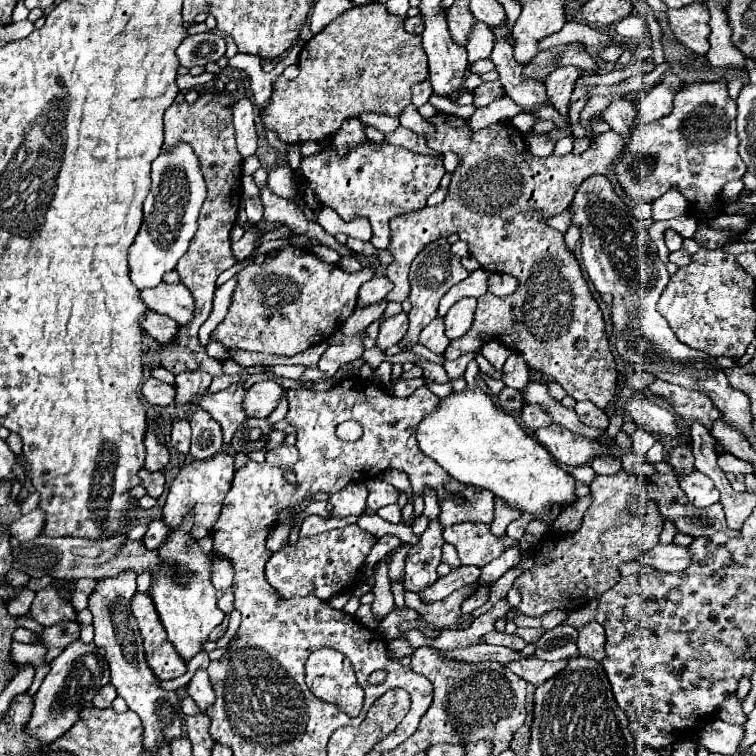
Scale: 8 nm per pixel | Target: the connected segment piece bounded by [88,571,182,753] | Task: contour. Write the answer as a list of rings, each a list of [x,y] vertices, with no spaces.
[[[124,571],[116,577],[108,577],[98,581],[92,595],[88,597],[88,609],[94,615],[94,643],[106,649],[106,659],[112,671],[112,685],[118,695],[128,703],[128,707],[142,719],[144,723],[144,745],[148,753],[154,753],[162,739],[170,741],[172,737],[182,735],[182,711],[180,699],[176,691],[160,689],[160,681],[148,669],[144,659],[144,647],[140,639],[140,631],[136,619],[130,611],[130,601],[136,593],[136,573]]]

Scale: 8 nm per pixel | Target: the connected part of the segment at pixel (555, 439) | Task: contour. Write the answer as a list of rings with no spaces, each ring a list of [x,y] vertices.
[[[556,423],[534,431],[534,437],[552,453],[552,457],[562,465],[584,465],[590,463],[598,455],[618,455],[616,447],[612,451],[608,445],[602,445],[600,441],[592,441],[588,437],[580,437]]]

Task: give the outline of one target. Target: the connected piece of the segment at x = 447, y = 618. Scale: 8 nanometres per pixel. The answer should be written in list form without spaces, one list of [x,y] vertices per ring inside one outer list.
[[[476,583],[472,585],[464,585],[462,589],[454,591],[452,595],[448,595],[446,599],[442,601],[436,601],[436,603],[422,603],[420,597],[416,593],[406,593],[406,607],[408,609],[414,609],[420,619],[424,619],[426,623],[434,625],[436,629],[468,629],[470,627],[470,621],[460,621],[460,605],[464,603],[464,599],[468,599],[474,591],[478,589]]]

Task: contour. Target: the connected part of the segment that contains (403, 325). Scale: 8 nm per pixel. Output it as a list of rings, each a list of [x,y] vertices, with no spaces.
[[[398,313],[394,317],[388,317],[380,323],[380,329],[378,329],[378,337],[376,337],[376,347],[378,349],[388,349],[392,345],[396,345],[404,333],[408,329],[408,315],[406,313]]]

